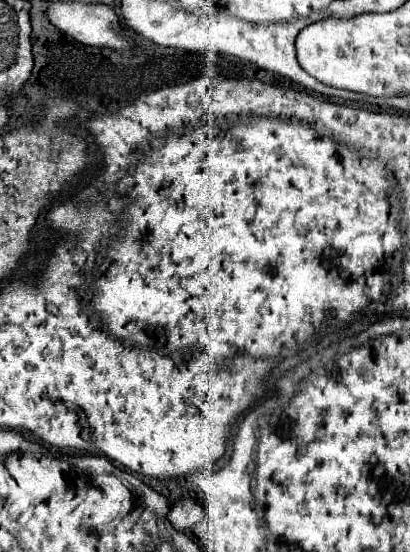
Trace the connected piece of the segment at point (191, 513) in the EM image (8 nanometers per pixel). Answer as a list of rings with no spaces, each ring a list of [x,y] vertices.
[[[181,499],[171,511],[169,511],[169,521],[177,531],[191,531],[201,519],[203,519],[205,511],[199,503],[195,503],[193,499]]]

